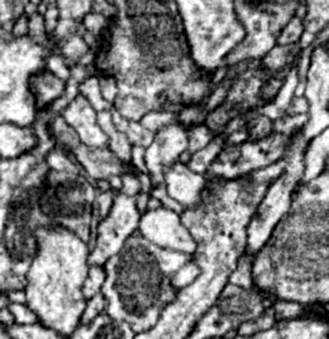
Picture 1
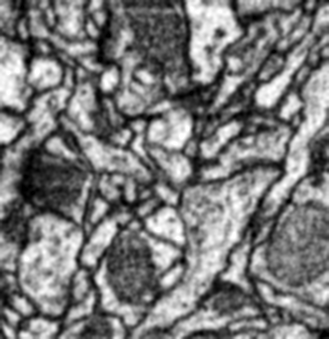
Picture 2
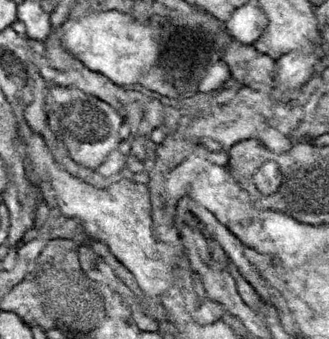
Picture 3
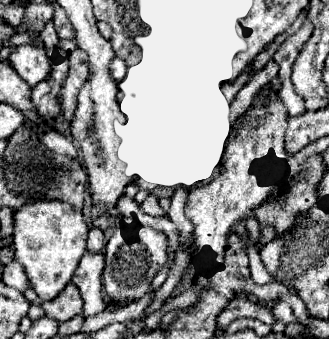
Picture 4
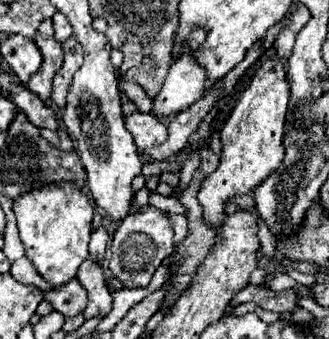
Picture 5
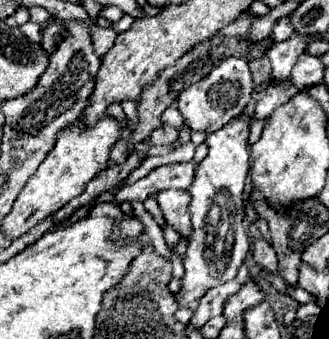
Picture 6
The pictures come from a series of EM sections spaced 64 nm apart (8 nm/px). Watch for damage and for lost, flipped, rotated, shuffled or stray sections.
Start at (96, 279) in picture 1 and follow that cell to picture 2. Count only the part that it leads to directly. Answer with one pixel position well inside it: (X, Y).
(81, 284)

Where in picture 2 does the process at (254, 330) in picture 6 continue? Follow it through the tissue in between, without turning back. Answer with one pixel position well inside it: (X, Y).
(45, 72)

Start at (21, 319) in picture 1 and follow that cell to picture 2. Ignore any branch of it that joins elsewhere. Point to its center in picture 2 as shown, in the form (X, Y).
(21, 304)

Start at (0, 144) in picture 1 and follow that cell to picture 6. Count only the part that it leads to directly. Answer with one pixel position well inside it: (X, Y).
(319, 284)

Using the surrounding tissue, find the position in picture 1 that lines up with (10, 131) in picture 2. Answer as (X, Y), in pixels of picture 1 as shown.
(11, 143)

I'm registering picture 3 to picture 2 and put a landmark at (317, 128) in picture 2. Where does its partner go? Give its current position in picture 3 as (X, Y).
(182, 331)

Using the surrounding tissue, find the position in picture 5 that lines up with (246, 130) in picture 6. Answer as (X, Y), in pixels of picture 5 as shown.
(105, 225)

